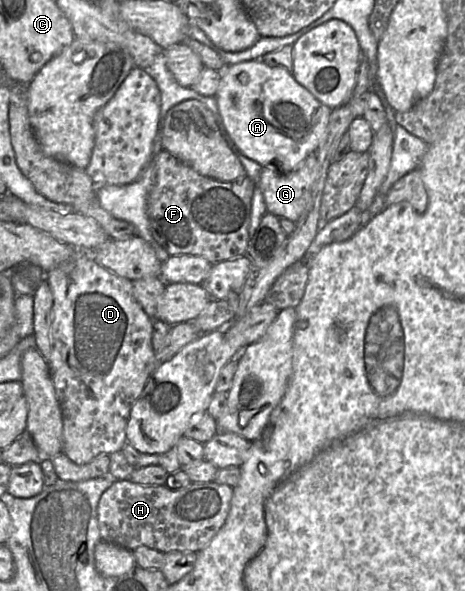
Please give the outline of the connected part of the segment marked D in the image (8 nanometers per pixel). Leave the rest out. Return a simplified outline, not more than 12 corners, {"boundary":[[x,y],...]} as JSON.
{"boundary":[[48,271],[63,453],[121,451],[152,373],[132,281]]}

